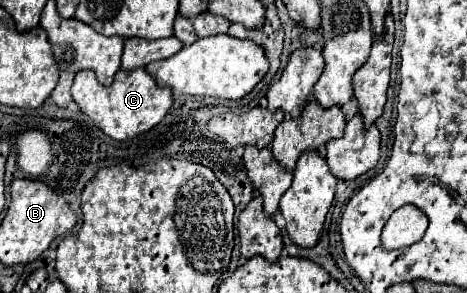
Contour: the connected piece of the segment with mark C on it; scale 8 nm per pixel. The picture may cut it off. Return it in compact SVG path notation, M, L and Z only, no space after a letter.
M145 69L135 71L117 71L113 85L103 87L93 71L79 71L75 77L75 83L71 87L71 95L79 109L93 119L93 123L109 137L117 141L133 139L155 125L163 121L163 117L169 113L173 99L171 89L157 87L155 79Z

